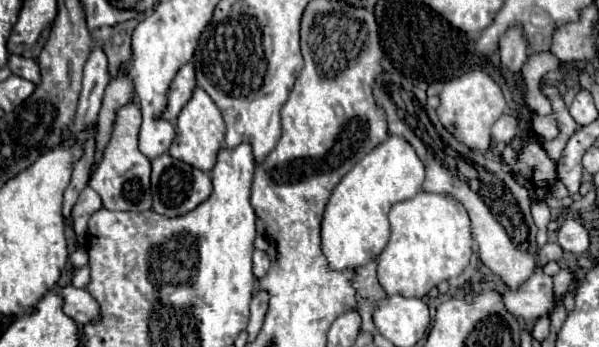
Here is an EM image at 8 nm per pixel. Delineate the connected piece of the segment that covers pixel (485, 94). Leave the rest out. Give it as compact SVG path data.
M475 66L462 77L455 77L443 83L439 94L440 107L436 109L442 125L446 129L456 129L456 137L466 145L472 147L472 151L480 151L486 155L492 145L490 127L504 115L506 99L502 95L502 89L498 83L492 81L492 77L486 73L482 66Z

